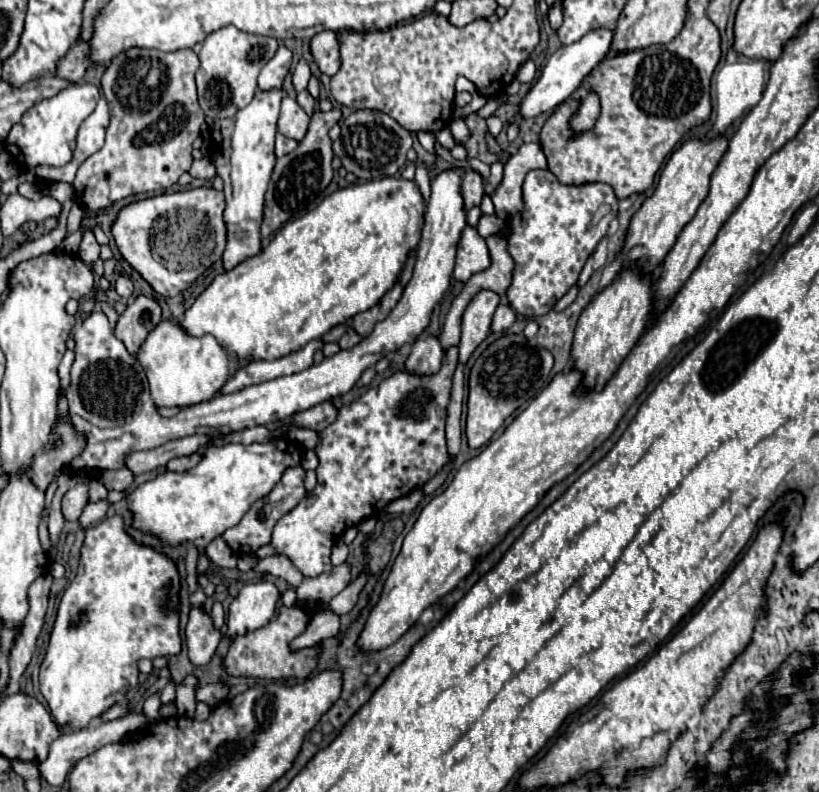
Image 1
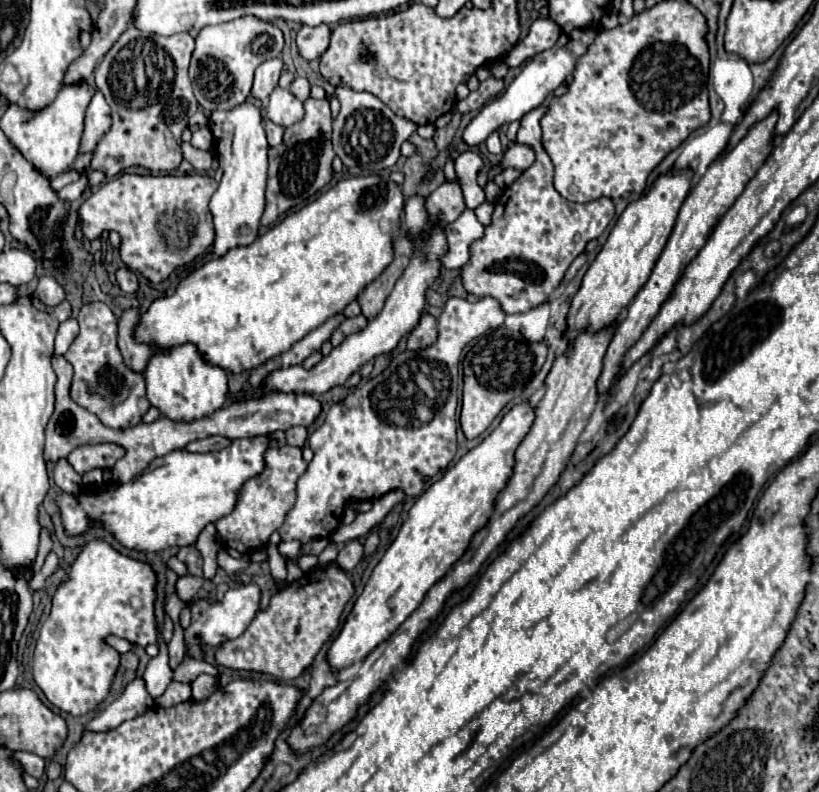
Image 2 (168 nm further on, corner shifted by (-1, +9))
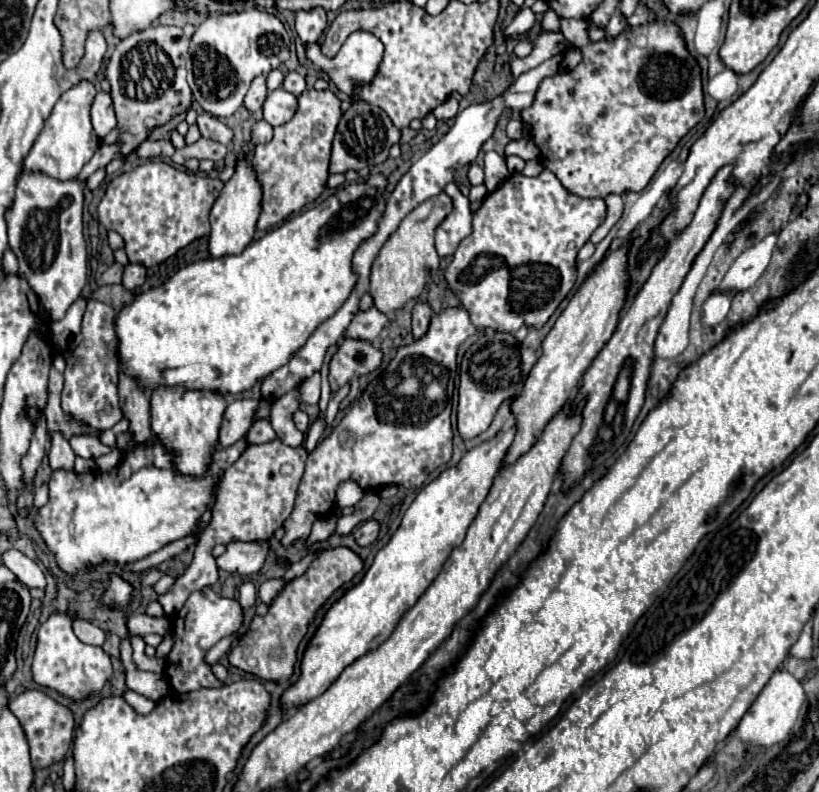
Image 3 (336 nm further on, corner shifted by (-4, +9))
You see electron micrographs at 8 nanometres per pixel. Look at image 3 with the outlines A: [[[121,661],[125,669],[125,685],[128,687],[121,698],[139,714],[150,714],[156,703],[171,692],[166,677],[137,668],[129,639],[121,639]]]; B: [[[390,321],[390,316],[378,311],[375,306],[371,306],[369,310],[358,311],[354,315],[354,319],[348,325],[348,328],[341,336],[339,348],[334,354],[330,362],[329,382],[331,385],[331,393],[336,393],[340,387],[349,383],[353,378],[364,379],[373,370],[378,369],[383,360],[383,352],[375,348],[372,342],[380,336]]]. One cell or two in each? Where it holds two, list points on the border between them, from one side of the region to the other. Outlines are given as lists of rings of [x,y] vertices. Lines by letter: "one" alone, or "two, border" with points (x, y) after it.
A: two, border (128, 689), (144, 694), (156, 702)
B: two, border (341, 339), (362, 339), (371, 343)

